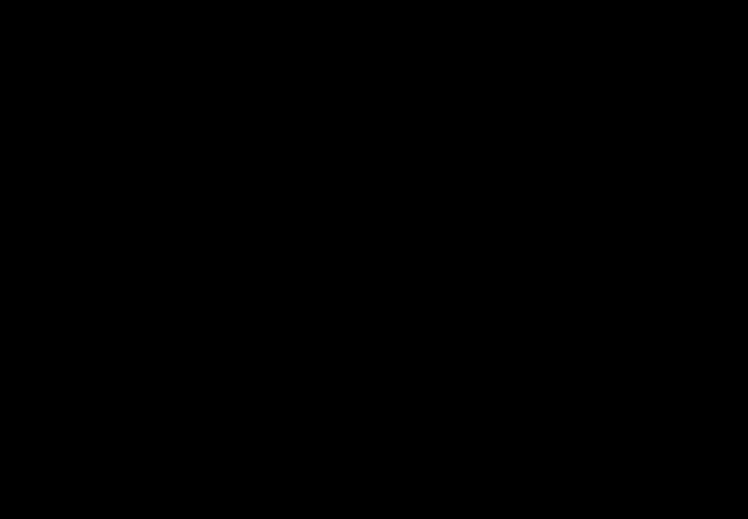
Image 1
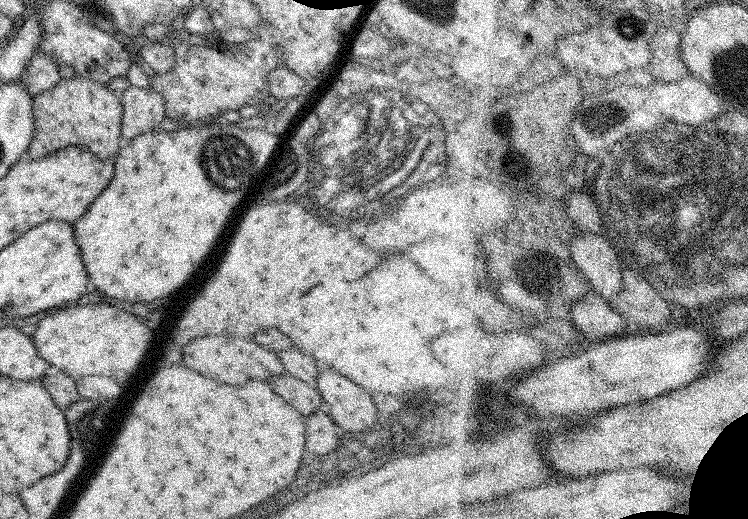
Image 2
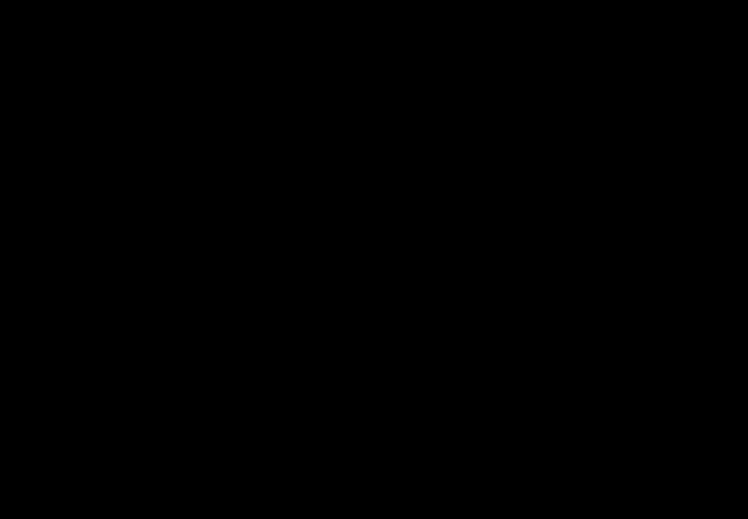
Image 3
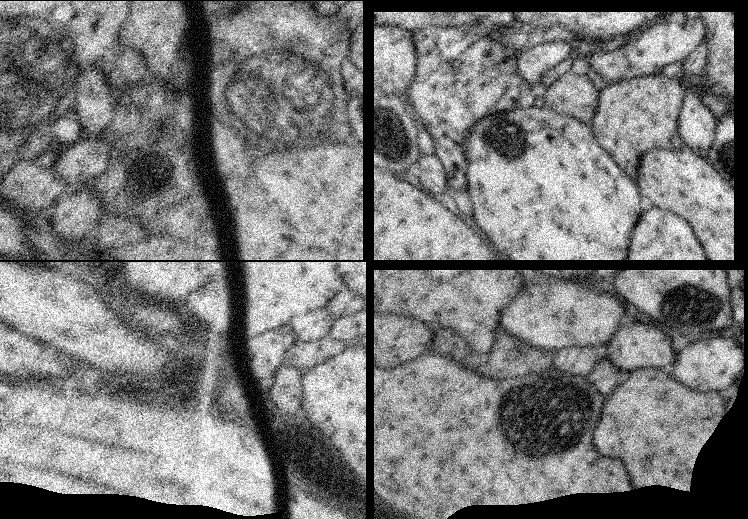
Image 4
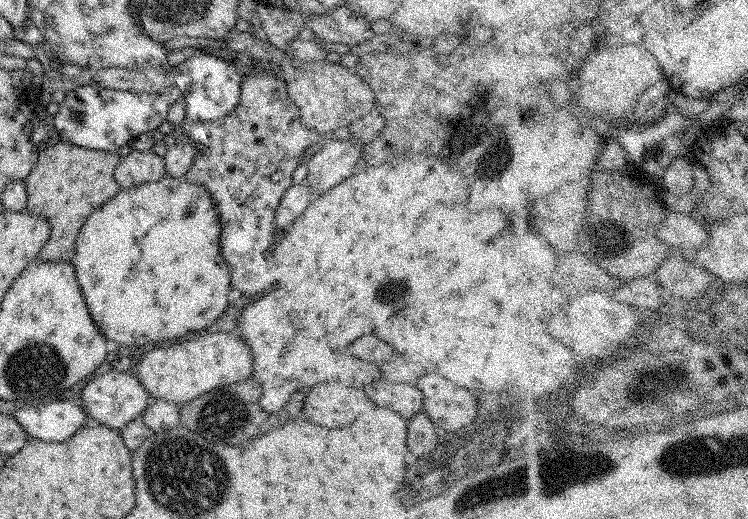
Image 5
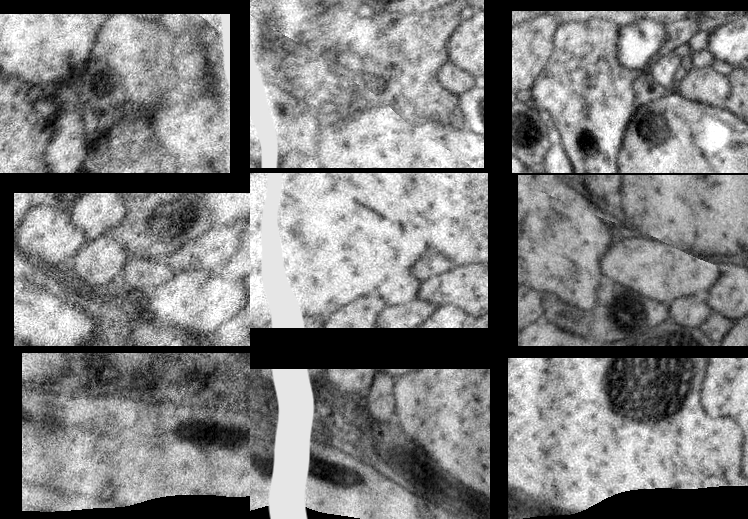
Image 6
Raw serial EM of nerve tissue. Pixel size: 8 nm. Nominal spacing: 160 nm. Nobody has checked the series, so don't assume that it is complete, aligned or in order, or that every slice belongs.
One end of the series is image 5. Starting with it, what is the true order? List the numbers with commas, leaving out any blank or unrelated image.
5, 6, 4, 2

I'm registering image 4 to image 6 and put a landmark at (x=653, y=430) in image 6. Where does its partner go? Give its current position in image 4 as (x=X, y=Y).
(x=535, y=468)

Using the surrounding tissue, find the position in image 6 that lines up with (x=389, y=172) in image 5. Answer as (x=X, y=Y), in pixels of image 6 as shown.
(x=424, y=126)

